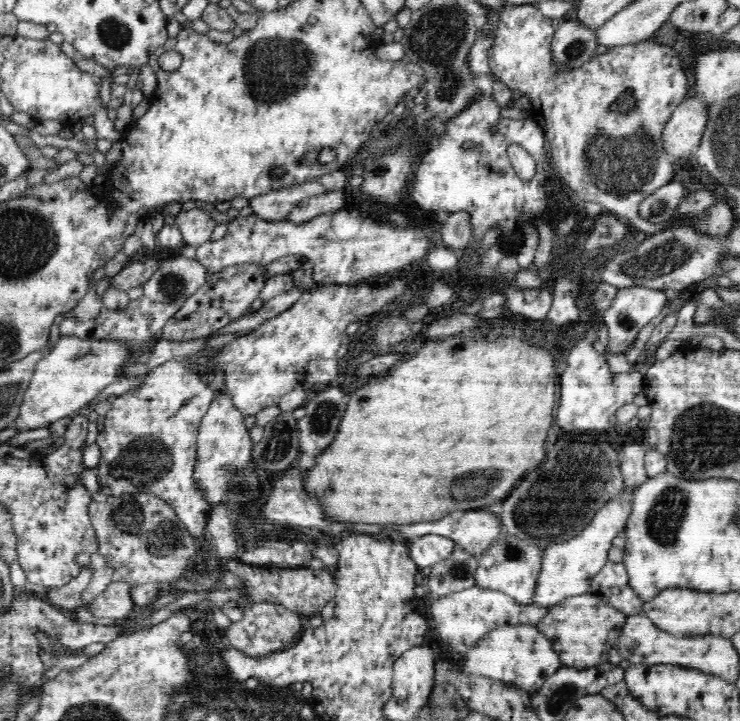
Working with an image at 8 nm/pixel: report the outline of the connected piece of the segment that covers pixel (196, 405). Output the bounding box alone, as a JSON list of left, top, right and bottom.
[95,359,215,543]

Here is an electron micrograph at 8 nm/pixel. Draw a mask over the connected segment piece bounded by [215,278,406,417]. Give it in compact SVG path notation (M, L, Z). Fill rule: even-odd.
M397 278L395 282L388 283L383 287L370 286L366 280L350 284L350 286L330 284L330 286L316 286L310 289L286 312L256 326L248 334L234 338L230 344L226 344L218 352L215 352L216 370L222 370L224 374L226 385L223 392L232 397L232 404L245 417L255 416L260 410L277 406L282 396L306 382L308 362L317 358L342 360L350 350L350 336L345 331L346 326L351 322L358 322L364 317L379 313L389 300L404 294L405 283Z

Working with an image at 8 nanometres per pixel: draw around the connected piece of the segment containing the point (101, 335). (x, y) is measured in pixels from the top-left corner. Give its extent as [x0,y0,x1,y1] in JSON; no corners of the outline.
[58,295,181,354]

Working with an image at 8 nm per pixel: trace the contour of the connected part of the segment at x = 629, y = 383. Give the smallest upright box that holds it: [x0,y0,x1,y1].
[556,340,643,434]

